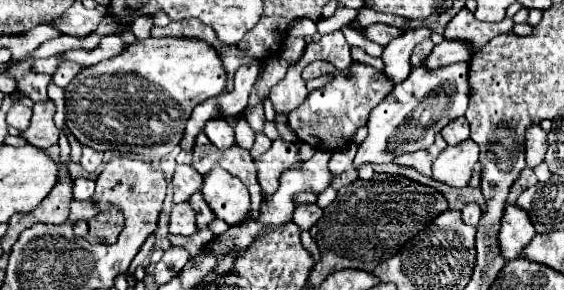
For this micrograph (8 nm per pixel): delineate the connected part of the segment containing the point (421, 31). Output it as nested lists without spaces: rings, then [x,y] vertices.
[[[419,26],[419,28],[405,30],[399,38],[391,40],[391,42],[385,46],[385,50],[383,50],[383,54],[381,54],[381,58],[383,58],[383,62],[385,62],[385,70],[383,70],[383,72],[385,72],[385,76],[387,76],[387,80],[389,80],[391,84],[403,82],[403,80],[409,76],[409,72],[411,72],[409,56],[411,56],[411,52],[413,52],[413,48],[415,48],[421,40],[425,40],[425,38],[429,38],[429,36],[431,36],[429,28]]]

